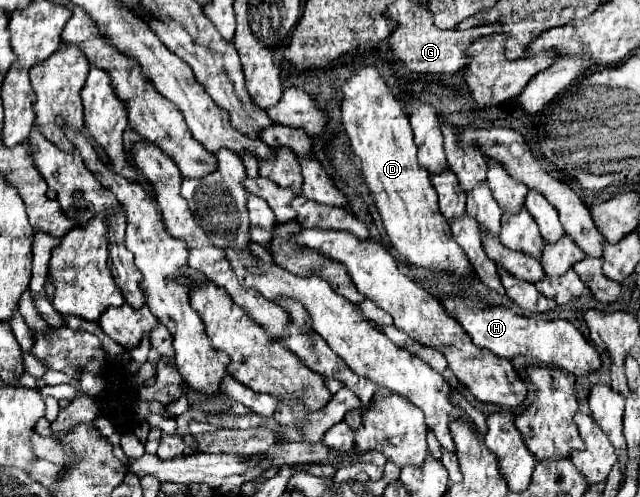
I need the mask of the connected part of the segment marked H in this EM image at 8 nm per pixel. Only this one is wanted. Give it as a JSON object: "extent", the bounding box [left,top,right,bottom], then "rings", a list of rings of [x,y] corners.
{"extent":[444,296,602,376],"rings":[[[444,296],[444,308],[456,312],[458,322],[468,332],[478,348],[486,348],[500,358],[512,360],[514,356],[532,356],[544,366],[566,370],[574,376],[586,376],[600,368],[602,360],[594,346],[588,344],[584,334],[568,320],[542,320],[518,316],[510,308],[486,308],[478,298],[448,298]]]}

